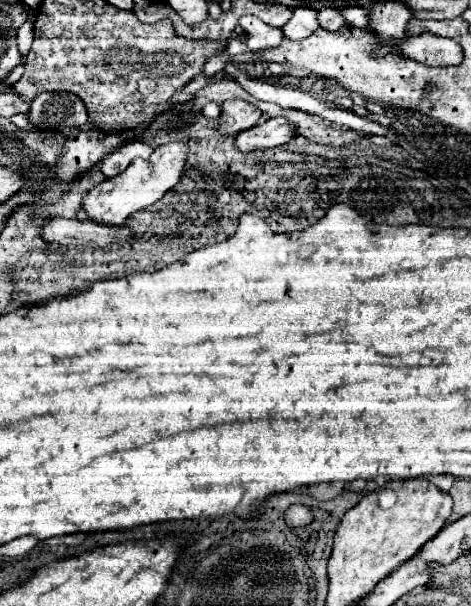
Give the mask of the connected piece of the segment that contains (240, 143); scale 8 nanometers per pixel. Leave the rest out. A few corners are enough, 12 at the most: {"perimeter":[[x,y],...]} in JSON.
{"perimeter":[[285,118],[263,120],[235,136],[243,154],[289,142],[295,126]]}

